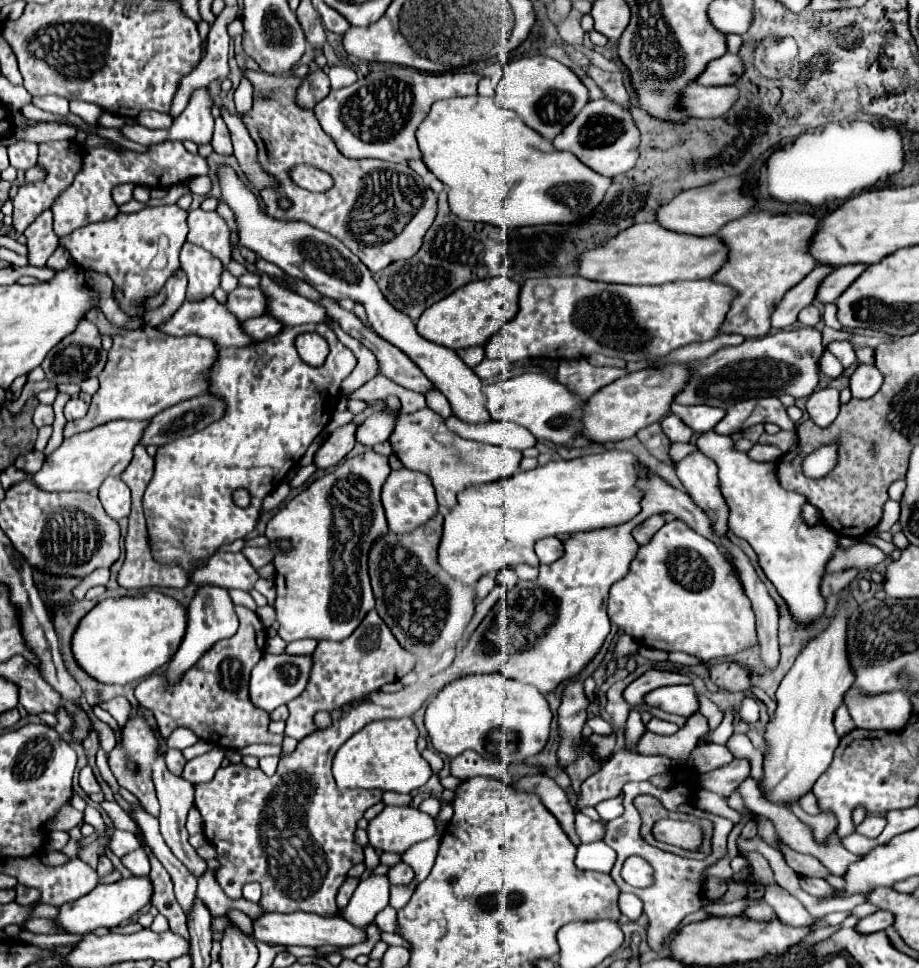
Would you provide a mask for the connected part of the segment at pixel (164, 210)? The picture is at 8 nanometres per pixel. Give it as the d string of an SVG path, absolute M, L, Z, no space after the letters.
M177 204L147 206L133 214L117 214L113 220L93 222L77 228L69 236L61 238L59 244L71 254L75 264L83 270L97 274L107 274L113 280L117 296L117 306L129 318L143 318L143 300L155 296L165 280L177 272L179 250L187 238L187 212Z

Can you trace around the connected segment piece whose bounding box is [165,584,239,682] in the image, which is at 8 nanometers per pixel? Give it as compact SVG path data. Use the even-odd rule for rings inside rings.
M199 584L191 604L187 606L187 630L185 630L185 636L179 644L179 652L173 656L173 660L165 668L169 682L177 682L179 676L185 670L189 670L217 640L233 636L237 632L237 626L239 626L239 622L237 622L237 614L233 610L233 602L229 598L229 592L221 586L215 586L215 584Z

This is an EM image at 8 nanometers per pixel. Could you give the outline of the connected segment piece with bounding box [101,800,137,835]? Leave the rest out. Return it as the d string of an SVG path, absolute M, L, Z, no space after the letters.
M104 800L101 807L110 817L116 829L125 830L137 835L137 826L127 813L116 803Z

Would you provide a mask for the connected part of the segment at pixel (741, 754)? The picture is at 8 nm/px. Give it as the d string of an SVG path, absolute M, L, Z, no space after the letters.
M733 734L727 740L727 746L731 748L731 752L737 754L737 758L747 758L751 762L751 776L759 782L761 774L763 774L763 754L761 754L761 750L757 750L745 734Z

